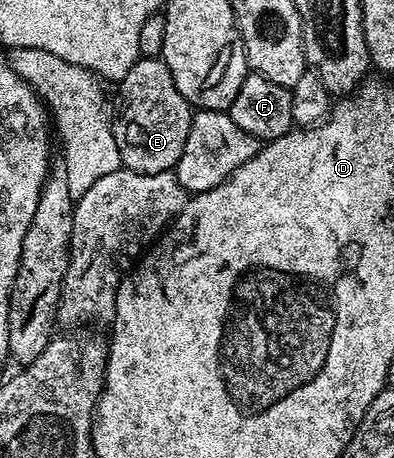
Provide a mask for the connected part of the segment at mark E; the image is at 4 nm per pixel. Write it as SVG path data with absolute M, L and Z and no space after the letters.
M141 58L129 70L129 74L125 74L125 78L118 81L117 88L119 93L113 96L111 129L113 138L117 138L117 150L121 154L122 167L137 174L161 174L172 171L175 163L181 158L181 150L185 150L185 138L189 138L193 109L181 94L181 90L177 90L173 74L169 74L169 66L161 58Z

